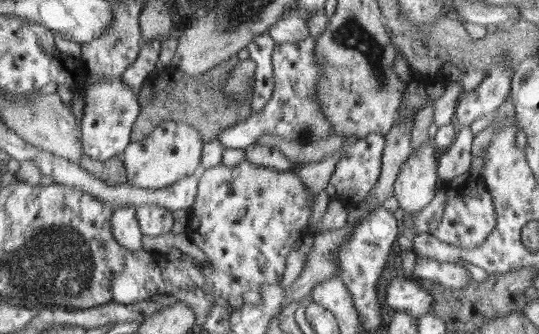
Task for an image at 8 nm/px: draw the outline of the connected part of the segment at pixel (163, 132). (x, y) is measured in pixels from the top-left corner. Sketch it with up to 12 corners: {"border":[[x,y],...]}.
{"border":[[166,116],[121,154],[127,183],[158,190],[194,175],[202,134]]}

